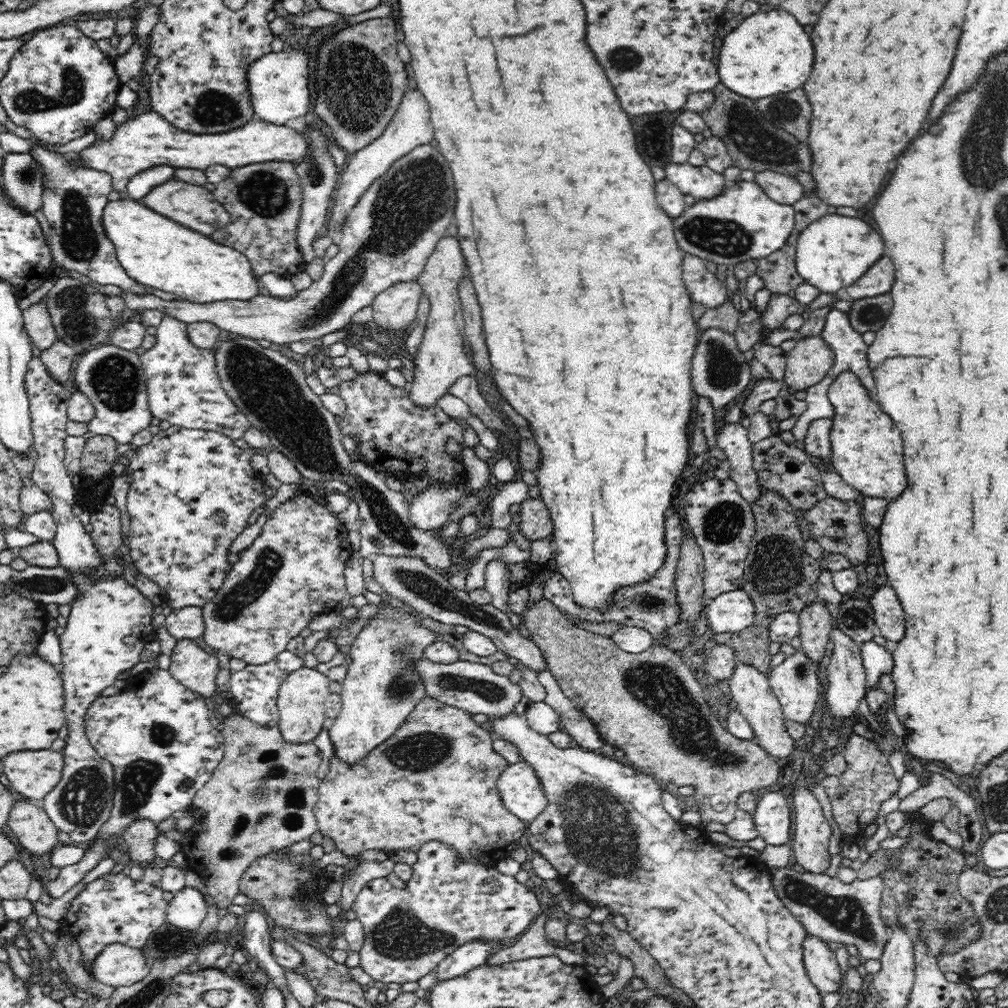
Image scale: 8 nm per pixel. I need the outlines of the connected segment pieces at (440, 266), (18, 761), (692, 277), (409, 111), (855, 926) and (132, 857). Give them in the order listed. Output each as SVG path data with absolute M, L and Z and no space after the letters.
M446 236L438 241L434 252L428 257L424 270L416 278L423 294L428 297L430 311L424 338L415 357L412 358L415 365L414 379L408 393L414 405L433 407L440 397L448 393L448 388L458 378L476 373L468 355L464 353L465 320L458 294L460 280L468 276L466 268L468 266L458 240L456 237Z
M50 748L12 751L2 764L16 796L42 800L61 779L64 761L61 752Z
M684 253L683 281L693 302L708 309L716 308L726 302L726 287L714 272L708 271L704 259Z
M408 90L402 97L398 111L386 130L376 140L348 157L346 166L342 170L340 188L336 190L336 200L333 200L332 210L330 210L327 230L330 232L340 231L347 219L347 214L356 206L364 192L374 183L374 180L381 178L393 162L417 146L428 144L432 138L434 138L434 131L428 101L420 91Z
M791 867L771 868L772 885L780 900L800 921L809 934L830 942L856 946L866 960L880 960L890 932L881 917L883 880L876 876L866 880L855 879L849 884L838 877L810 872L797 872Z
M134 820L121 836L128 845L126 863L146 865L156 858L155 840L159 836L159 830L152 820Z

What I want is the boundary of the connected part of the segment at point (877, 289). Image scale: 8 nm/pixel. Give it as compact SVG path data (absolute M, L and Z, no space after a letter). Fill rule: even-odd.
M880 258L860 280L847 286L846 292L853 300L872 298L890 292L894 284L894 264L890 258Z

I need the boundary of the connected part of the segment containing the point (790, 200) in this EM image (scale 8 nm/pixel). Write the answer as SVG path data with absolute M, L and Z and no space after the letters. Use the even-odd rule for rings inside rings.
M758 170L755 176L754 182L768 198L783 205L792 206L807 193L797 179L773 170Z

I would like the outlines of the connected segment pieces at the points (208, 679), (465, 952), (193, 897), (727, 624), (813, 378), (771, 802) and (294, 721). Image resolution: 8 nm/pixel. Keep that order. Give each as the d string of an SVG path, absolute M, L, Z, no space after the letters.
M177 639L171 659L172 664L169 672L177 682L204 698L212 698L212 696L216 697L218 695L216 676L219 672L219 659L216 657L215 652L208 653L204 651L193 639Z
M470 940L470 942L462 944L460 948L456 948L452 954L437 964L435 982L458 978L458 976L484 965L491 955L490 950L496 945L496 942L486 942L485 940Z
M184 886L168 903L167 921L182 930L196 930L204 920L207 908L200 891Z
M743 589L724 592L708 603L708 626L713 632L737 633L753 623L755 606Z
M821 334L798 339L786 355L784 386L794 393L818 384L834 364L834 351Z
M767 791L757 798L753 821L759 836L774 846L790 843L790 808L784 795Z
M300 668L280 685L277 696L279 724L277 725L288 743L305 743L314 740L323 726L331 723L325 714L325 698L330 694L330 680L314 668Z

